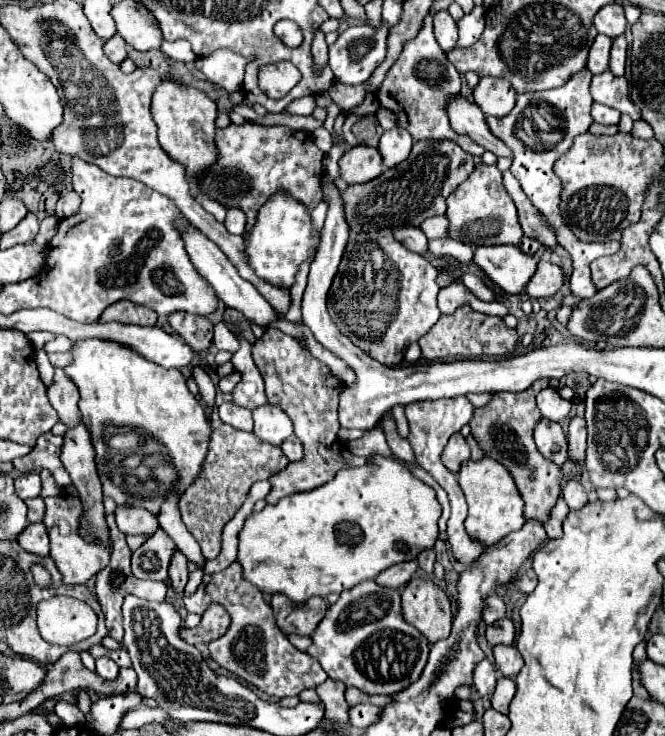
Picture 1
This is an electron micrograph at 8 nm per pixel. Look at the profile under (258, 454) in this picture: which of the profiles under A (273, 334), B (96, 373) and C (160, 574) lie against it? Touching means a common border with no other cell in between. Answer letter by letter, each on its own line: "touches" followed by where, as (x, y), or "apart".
A: touches (279, 471)
B: touches (202, 466)
C: apart

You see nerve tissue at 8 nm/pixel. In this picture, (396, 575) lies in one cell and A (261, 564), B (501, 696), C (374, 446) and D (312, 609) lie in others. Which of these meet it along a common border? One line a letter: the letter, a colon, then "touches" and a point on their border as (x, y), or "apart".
A: touches (394, 564)
B: apart
C: apart
D: apart

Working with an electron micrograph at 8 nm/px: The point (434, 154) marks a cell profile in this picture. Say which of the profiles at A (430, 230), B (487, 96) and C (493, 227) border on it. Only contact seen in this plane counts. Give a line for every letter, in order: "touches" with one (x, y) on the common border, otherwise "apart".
A: touches (431, 216)
B: apart
C: touches (458, 186)

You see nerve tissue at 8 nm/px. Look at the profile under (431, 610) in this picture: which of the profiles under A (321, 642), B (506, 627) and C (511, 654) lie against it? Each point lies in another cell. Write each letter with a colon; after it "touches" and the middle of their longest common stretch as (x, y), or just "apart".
A: touches (409, 622)
B: apart
C: apart

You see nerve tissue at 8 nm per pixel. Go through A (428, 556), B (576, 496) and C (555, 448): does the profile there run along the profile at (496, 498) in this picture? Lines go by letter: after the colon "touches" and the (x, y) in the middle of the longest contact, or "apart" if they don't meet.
A: apart
B: apart
C: apart

